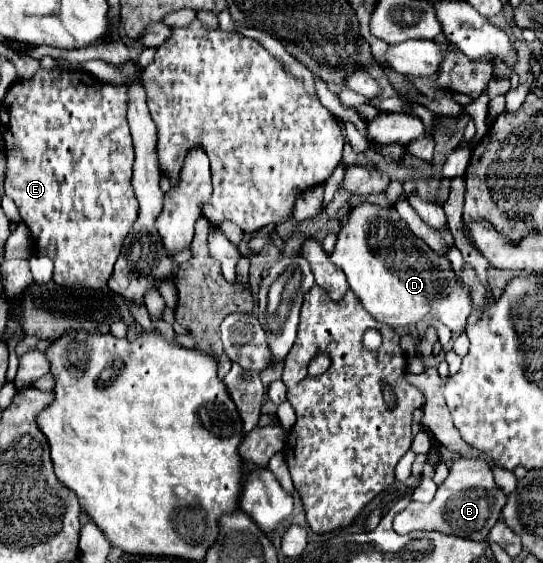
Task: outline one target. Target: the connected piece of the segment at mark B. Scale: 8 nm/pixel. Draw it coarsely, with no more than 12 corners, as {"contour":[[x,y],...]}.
{"contour":[[457,459],[431,503],[409,503],[397,533],[485,541],[505,505],[485,459]]}

